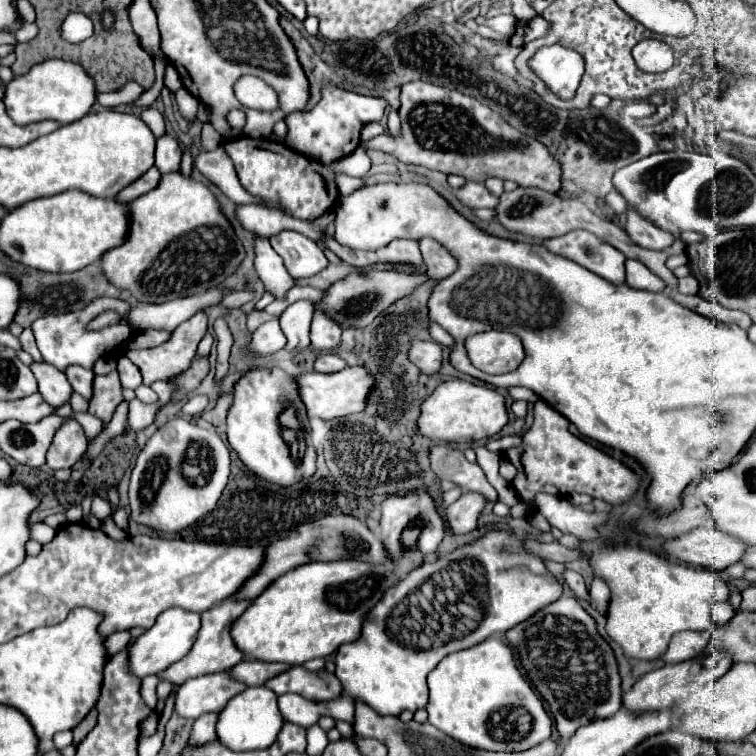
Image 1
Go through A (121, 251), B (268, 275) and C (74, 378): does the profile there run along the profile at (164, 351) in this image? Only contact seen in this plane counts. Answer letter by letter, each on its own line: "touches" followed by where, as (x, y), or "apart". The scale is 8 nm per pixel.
A: apart
B: apart
C: apart

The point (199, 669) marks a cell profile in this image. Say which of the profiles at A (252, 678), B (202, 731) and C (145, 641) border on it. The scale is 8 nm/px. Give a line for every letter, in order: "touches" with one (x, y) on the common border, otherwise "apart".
A: touches (234, 665)
B: apart
C: touches (185, 652)

